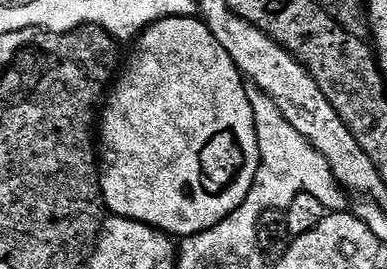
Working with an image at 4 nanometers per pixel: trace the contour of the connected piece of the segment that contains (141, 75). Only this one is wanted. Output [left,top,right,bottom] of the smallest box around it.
[104,18,259,237]

